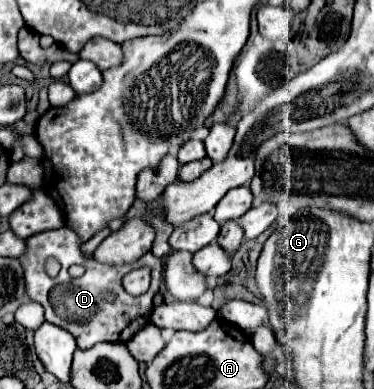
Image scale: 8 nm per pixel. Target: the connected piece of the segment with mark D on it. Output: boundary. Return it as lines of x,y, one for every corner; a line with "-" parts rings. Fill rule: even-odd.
69,228
49,230
49,232
41,232
41,234
27,238
27,250
21,256
27,294
31,300
39,302
45,308
47,322
75,336
77,346
81,350
87,350
99,342
127,342
131,340
131,336
135,336
135,332
143,330
147,324
147,316
153,310
153,296
159,290
161,280
163,280
163,260
147,252
131,264
109,266
109,264
99,264
93,258
85,258
81,252
81,244
83,244
81,238
-
47,258
55,258
61,264
61,270
55,278
49,278
45,270
-
71,264
83,264
85,274
81,278
71,278
67,272
-
137,264
151,266
151,286
141,296
129,296
121,286
121,278
129,270
137,268
-
105,294
113,294
115,298
105,300

